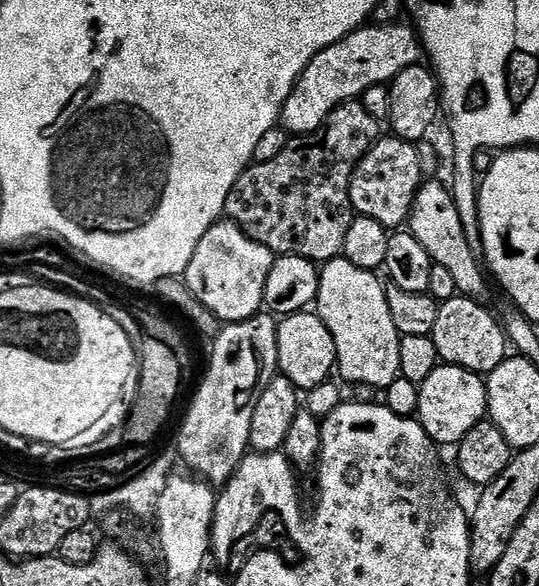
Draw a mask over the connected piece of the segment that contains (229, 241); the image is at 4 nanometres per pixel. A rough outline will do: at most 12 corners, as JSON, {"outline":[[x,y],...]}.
{"outline":[[221,219],[182,280],[222,322],[261,312],[272,250]]}

